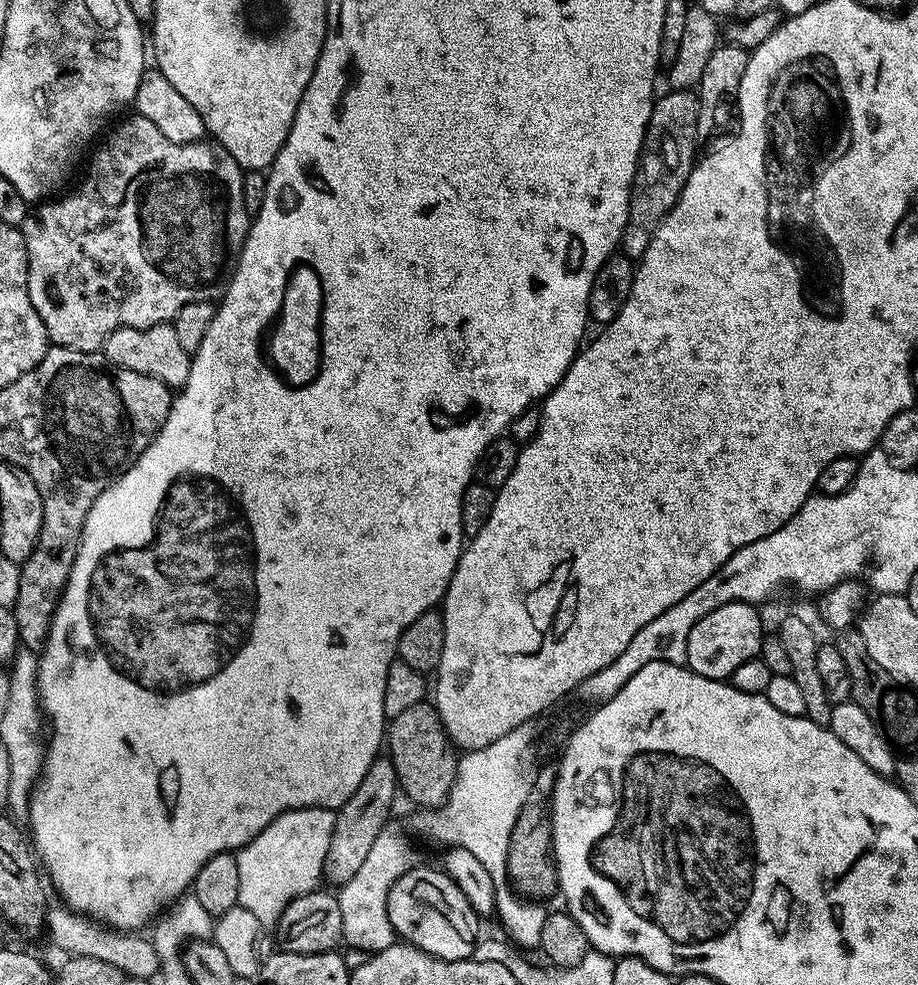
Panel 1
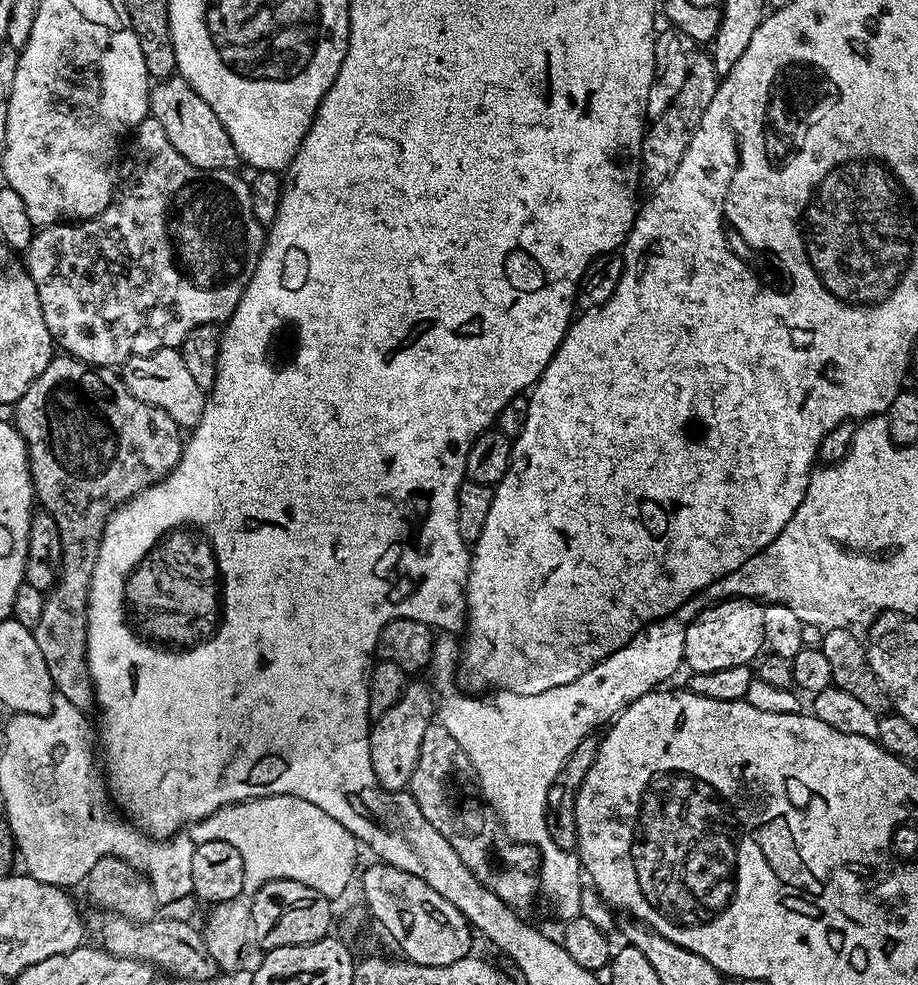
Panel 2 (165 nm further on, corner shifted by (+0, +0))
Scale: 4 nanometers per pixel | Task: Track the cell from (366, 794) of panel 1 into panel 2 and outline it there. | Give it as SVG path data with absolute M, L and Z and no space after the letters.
M409 683L404 693L386 710L386 714L375 717L368 737L370 738L370 762L374 766L374 774L380 787L387 792L403 792L408 788L410 778L414 774L414 766L418 766L418 750L422 748L422 737L429 724L433 723L438 704L432 700L432 692L424 684Z

